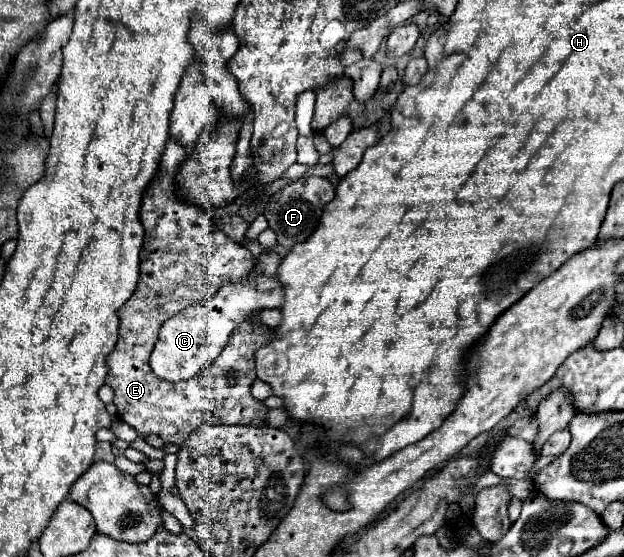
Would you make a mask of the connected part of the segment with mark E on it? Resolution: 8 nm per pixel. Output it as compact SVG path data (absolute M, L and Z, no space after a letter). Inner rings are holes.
M167 140L167 148L161 156L159 162L159 170L155 172L153 180L149 182L149 186L143 192L143 200L141 200L141 208L139 208L139 220L145 228L145 238L143 238L143 250L141 250L141 264L139 264L139 282L135 292L131 294L131 298L119 308L119 340L117 346L113 348L113 352L107 356L107 378L105 384L113 388L115 392L115 406L117 406L117 414L123 422L127 422L129 426L133 426L137 432L141 434L159 434L165 444L177 444L181 446L183 440L201 424L243 424L243 426L265 426L265 416L267 416L267 408L255 400L251 396L251 384L257 378L255 376L255 366L251 360L251 352L247 352L247 358L243 354L243 350L253 350L253 358L255 358L255 350L259 350L259 346L267 344L271 338L271 330L263 324L253 324L249 320L239 324L239 342L229 342L231 346L225 350L231 350L231 360L223 358L217 360L211 368L217 366L217 370L209 370L199 374L199 378L189 378L187 382L167 382L157 378L151 372L149 366L149 356L151 350L159 338L159 328L163 326L163 322L167 318L171 318L173 314L179 314L183 308L187 308L193 302L199 302L201 298L211 298L223 284L227 282L237 282L241 278L247 278L247 274L251 272L251 268L255 266L255 258L253 254L243 246L233 242L227 234L223 234L209 218L209 214L199 208L199 206L189 206L187 202L181 202L175 192L173 192L173 184L175 182L175 172L179 170L179 166L183 164L187 156L187 150L183 146L179 146L175 140ZM229 366L235 372L237 382L229 384Z

